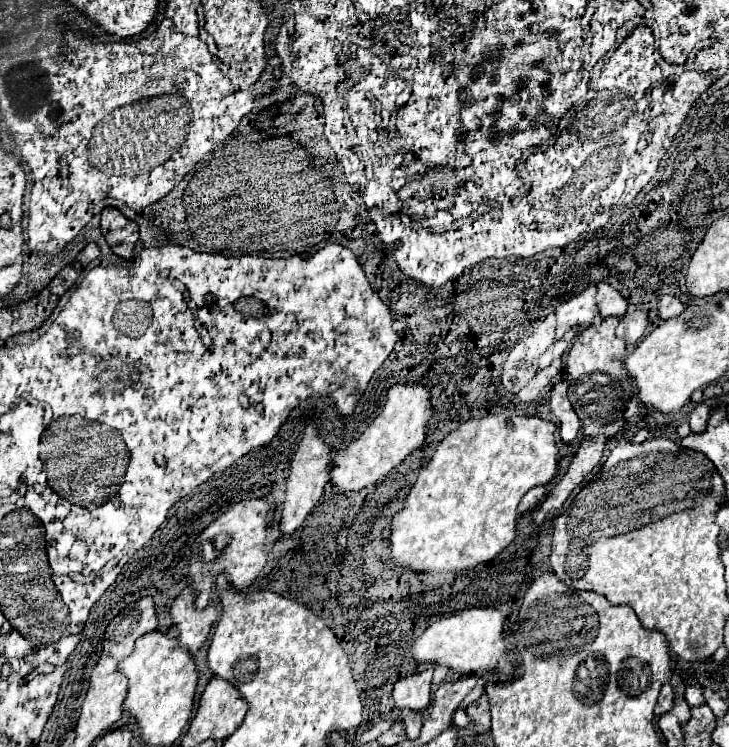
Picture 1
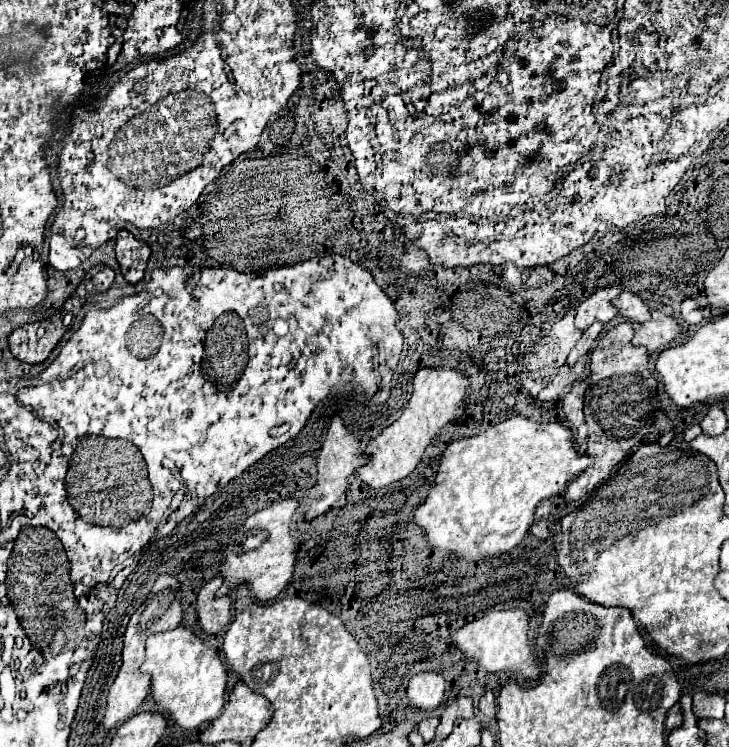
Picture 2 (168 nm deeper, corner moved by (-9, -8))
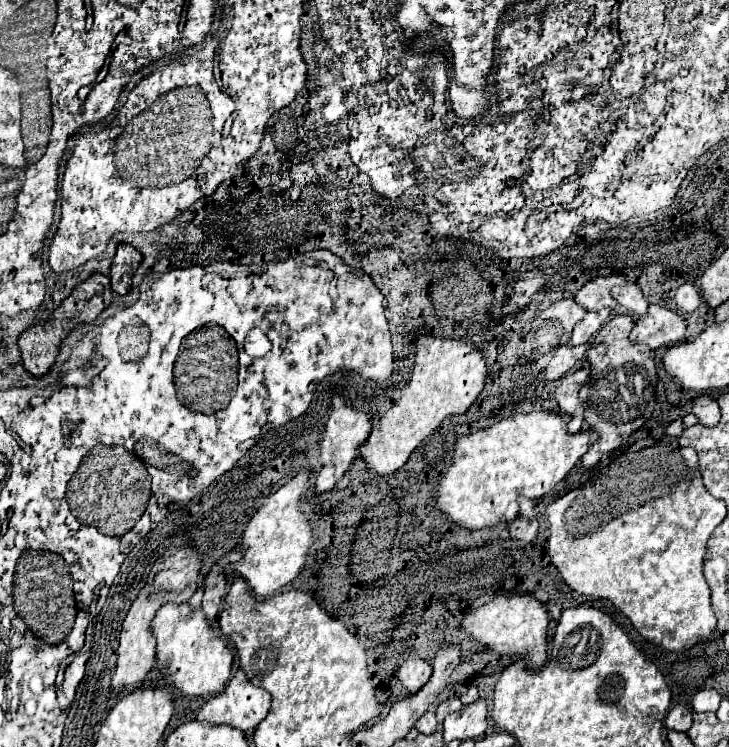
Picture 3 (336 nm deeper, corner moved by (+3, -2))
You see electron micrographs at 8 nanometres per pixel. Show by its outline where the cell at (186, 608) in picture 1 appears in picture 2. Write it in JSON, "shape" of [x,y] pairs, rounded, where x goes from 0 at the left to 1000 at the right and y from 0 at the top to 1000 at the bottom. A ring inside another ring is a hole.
{"shape":[[[305,774],[283,779],[269,798],[269,822],[277,846],[296,849],[316,833],[316,801],[296,801],[296,790],[305,784]]]}

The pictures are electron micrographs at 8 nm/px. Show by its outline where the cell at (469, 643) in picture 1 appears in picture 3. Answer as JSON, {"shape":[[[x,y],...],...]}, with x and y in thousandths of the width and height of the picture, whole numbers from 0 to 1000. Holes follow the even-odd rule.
{"shape":[[[700,793],[680,798],[669,809],[653,814],[642,827],[634,830],[634,841],[647,849],[656,859],[667,862],[683,876],[700,876],[722,881],[730,897],[738,897],[752,886],[752,817],[735,801],[722,793]]]}

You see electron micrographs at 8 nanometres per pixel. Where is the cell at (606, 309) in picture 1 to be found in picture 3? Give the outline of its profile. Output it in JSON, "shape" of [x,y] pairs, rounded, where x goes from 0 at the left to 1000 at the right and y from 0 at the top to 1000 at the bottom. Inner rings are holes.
{"shape":[[[859,380],[859,383],[845,383],[840,388],[840,396],[848,402],[853,412],[859,412],[870,423],[883,423],[889,415],[889,404],[881,394],[881,388],[872,380]]]}

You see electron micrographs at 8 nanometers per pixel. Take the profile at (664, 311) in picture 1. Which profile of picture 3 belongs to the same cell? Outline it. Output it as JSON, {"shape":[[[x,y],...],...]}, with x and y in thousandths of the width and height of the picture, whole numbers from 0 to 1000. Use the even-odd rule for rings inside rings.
{"shape":[[[941,378],[938,383],[930,386],[927,391],[927,407],[936,418],[952,418],[963,404],[963,396],[960,396],[960,388],[955,380],[949,378]]]}

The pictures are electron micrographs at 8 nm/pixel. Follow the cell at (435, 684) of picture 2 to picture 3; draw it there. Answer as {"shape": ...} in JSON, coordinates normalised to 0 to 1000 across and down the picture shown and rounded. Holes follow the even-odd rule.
{"shape":[[[560,881],[546,897],[546,908],[554,916],[554,921],[560,921],[562,929],[573,926],[590,905],[593,905],[593,892],[579,881]]]}

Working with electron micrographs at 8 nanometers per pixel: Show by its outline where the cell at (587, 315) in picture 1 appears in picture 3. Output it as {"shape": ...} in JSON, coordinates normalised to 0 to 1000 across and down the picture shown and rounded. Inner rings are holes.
{"shape":[[[823,369],[823,372],[815,372],[809,378],[804,378],[793,391],[790,391],[790,404],[804,412],[807,418],[809,415],[826,415],[831,410],[837,412],[845,412],[845,402],[840,399],[837,388],[842,383],[853,383],[859,380],[859,372],[856,369]]]}

